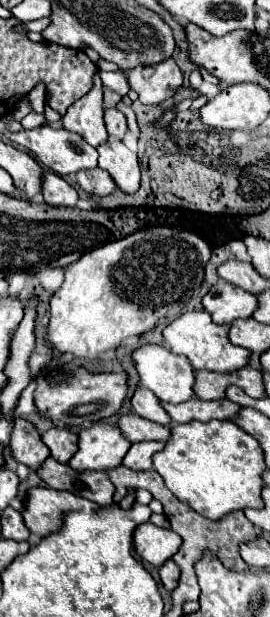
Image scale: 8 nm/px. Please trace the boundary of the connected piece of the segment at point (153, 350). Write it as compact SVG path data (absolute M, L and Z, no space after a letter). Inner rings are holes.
M144 345L132 353L136 369L140 373L140 383L150 389L160 401L166 403L184 403L194 397L194 369L190 361L182 355L174 355L172 351L164 349L162 345Z

